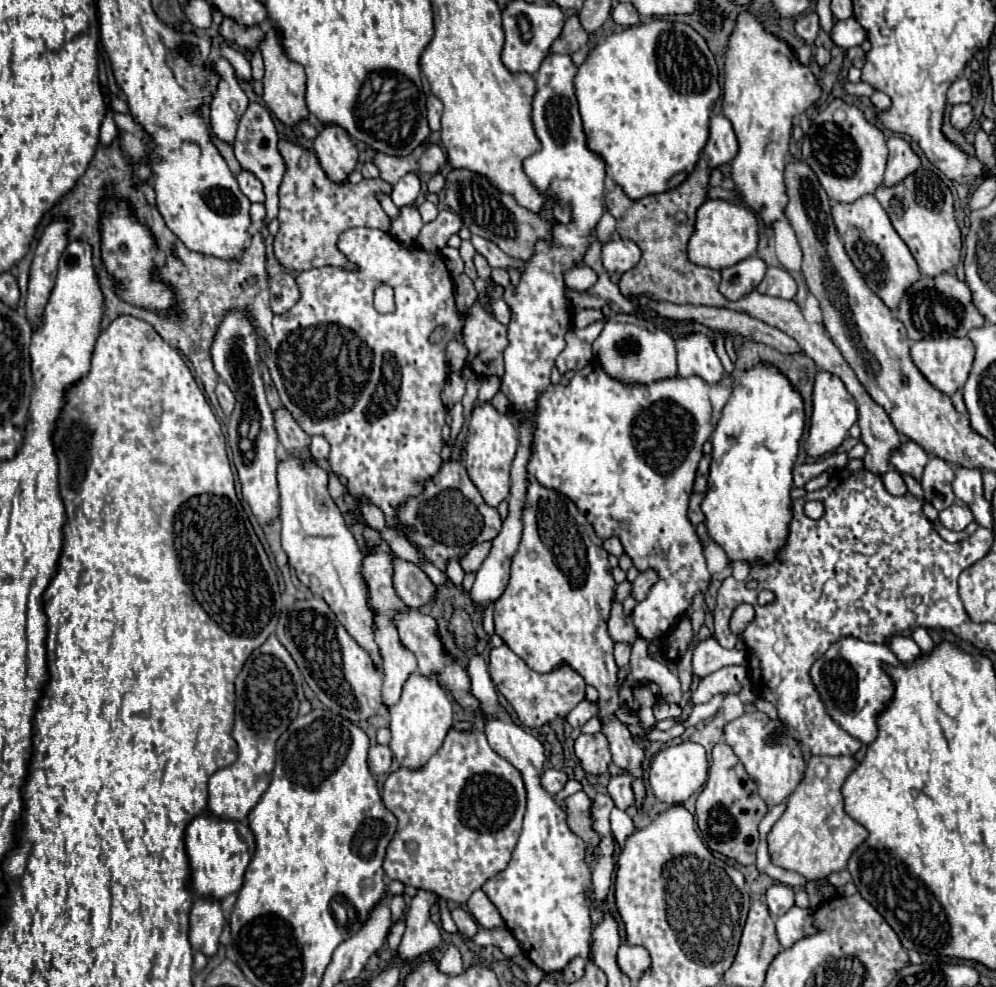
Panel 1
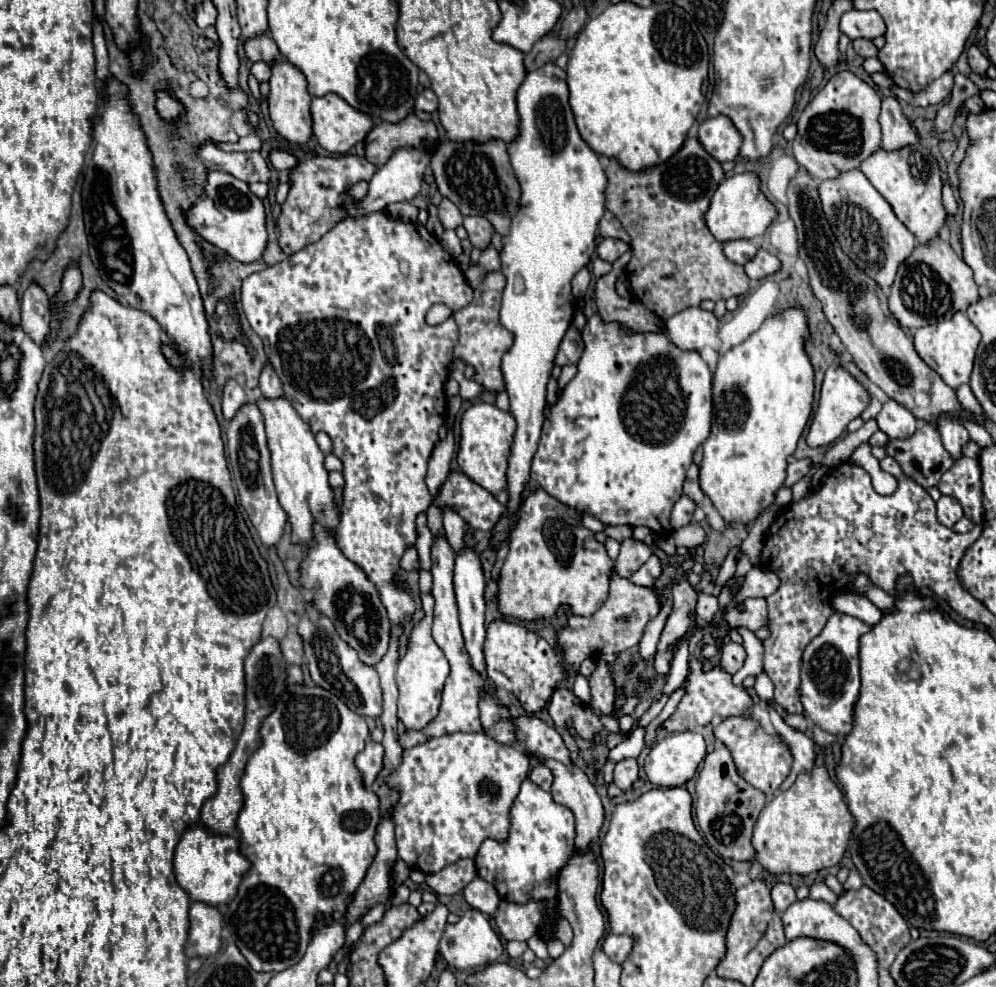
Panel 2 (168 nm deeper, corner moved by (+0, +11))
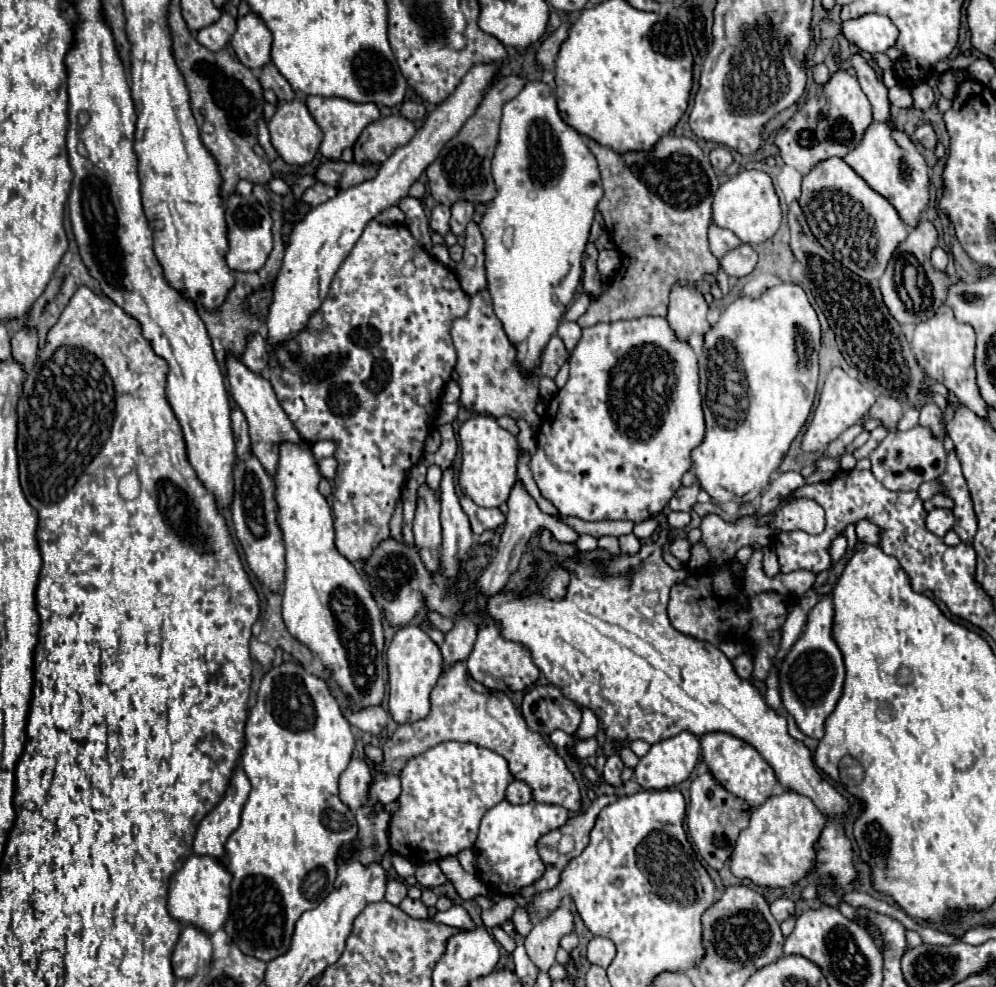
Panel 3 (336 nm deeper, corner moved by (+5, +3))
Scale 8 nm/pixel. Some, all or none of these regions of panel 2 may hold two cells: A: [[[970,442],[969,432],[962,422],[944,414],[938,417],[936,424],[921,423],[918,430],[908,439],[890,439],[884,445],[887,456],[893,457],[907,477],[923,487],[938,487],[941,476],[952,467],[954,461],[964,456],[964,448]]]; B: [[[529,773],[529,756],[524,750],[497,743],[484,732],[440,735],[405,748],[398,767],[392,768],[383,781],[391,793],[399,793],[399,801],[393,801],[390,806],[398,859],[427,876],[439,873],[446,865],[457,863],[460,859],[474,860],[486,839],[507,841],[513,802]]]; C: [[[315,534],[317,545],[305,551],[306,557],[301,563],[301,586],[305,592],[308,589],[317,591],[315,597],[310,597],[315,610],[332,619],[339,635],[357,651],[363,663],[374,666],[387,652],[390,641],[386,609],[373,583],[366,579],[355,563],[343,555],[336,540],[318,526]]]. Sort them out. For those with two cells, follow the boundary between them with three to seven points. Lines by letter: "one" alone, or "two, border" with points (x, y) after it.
A: two, border (936, 424), (942, 445), (954, 460)
B: one
C: one

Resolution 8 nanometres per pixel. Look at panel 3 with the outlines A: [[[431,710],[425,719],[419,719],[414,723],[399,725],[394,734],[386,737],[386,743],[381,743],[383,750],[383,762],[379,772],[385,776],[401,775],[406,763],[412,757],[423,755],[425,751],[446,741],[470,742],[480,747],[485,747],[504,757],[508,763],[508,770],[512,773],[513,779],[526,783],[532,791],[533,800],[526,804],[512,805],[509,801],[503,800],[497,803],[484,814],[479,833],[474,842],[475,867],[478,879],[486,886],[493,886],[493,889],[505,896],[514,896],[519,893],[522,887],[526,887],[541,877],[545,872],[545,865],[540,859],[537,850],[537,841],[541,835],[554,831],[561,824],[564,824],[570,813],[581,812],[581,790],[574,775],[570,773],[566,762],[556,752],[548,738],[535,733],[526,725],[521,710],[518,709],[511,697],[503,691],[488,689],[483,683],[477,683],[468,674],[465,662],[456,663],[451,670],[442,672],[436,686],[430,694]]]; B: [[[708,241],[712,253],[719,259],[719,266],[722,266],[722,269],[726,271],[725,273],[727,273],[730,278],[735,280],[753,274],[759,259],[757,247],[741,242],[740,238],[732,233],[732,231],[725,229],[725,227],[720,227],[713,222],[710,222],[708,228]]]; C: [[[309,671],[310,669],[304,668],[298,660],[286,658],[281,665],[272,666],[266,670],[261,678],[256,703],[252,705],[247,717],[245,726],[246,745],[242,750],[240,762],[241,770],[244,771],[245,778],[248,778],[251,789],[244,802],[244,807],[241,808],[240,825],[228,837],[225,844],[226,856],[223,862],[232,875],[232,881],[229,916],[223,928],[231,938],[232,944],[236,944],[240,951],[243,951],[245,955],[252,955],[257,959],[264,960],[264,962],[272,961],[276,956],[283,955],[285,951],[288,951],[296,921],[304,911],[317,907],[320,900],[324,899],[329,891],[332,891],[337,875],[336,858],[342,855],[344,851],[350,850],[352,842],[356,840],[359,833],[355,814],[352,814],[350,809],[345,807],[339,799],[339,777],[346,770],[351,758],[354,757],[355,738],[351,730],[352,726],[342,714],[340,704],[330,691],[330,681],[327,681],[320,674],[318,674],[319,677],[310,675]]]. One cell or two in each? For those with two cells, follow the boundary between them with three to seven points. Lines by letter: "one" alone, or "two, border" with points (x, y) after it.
A: two, border (533, 800), (558, 804), (569, 813)
B: two, border (740, 242), (731, 247), (719, 259)
C: one

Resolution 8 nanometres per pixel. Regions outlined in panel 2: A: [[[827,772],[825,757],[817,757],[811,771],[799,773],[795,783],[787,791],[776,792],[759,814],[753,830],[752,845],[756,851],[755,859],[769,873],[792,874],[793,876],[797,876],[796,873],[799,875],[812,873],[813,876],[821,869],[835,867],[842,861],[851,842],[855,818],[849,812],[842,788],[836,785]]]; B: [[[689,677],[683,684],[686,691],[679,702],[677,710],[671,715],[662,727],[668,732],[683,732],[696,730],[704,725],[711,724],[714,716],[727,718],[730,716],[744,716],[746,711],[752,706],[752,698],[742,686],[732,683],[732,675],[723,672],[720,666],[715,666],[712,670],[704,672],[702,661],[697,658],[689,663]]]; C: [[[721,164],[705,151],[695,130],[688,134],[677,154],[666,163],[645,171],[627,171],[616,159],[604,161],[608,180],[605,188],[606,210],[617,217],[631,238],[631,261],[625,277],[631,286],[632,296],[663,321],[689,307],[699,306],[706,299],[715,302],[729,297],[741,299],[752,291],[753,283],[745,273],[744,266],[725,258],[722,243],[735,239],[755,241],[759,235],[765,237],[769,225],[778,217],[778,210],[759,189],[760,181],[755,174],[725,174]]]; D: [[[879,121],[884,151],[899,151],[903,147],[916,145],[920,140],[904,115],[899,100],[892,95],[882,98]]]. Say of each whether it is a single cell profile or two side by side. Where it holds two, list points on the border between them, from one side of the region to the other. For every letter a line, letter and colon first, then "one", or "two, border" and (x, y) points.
A: one
B: one
C: two, border (727, 174), (714, 190), (703, 215), (704, 224), (721, 243)
D: one

